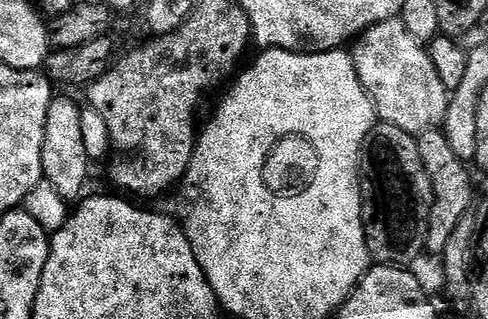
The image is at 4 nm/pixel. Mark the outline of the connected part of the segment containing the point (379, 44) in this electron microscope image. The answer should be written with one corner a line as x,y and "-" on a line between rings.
403,18
387,19
365,31
353,44
352,56
359,80
383,122
413,133
430,131
443,124
450,93
442,85
438,69
434,69
427,46
408,32

